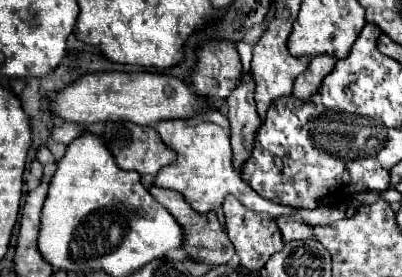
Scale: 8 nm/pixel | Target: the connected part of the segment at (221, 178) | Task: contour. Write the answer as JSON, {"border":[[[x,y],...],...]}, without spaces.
{"border":[[[207,110],[203,114],[191,116],[191,118],[177,118],[177,120],[161,120],[153,126],[159,132],[159,138],[167,148],[171,148],[177,154],[177,160],[165,168],[153,178],[153,186],[157,188],[171,188],[183,194],[187,204],[199,212],[207,214],[223,204],[227,194],[233,194],[241,204],[251,208],[253,212],[269,214],[271,218],[277,216],[291,216],[297,212],[297,208],[275,204],[271,200],[263,200],[257,192],[251,192],[251,186],[243,182],[243,178],[233,168],[233,152],[231,152],[231,132],[229,132],[229,120],[219,110]]]}

